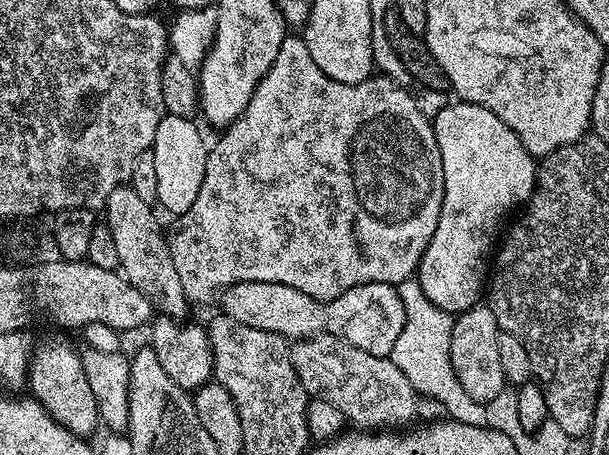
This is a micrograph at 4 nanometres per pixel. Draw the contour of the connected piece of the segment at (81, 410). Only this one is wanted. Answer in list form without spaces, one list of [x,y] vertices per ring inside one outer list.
[[[47,341],[34,350],[29,370],[29,393],[54,421],[65,427],[65,431],[80,439],[90,438],[90,433],[100,428],[97,399],[93,387],[89,387],[89,379],[85,379],[82,356],[63,341]]]

